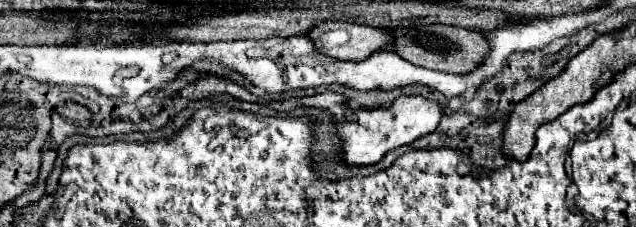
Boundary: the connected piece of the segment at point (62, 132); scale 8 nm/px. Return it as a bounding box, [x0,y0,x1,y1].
[50,113,90,143]

